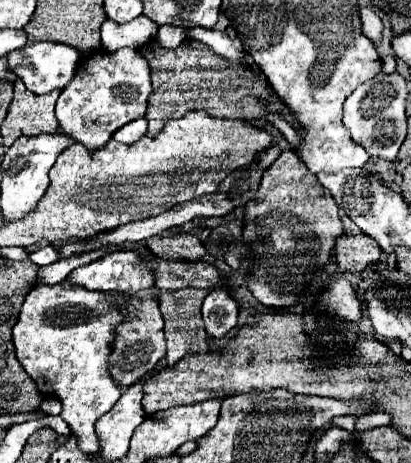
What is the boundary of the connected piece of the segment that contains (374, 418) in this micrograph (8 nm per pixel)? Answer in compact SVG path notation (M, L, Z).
M370 412L366 416L358 418L356 430L362 432L366 428L374 428L374 426L390 426L392 424L392 416L388 412Z

